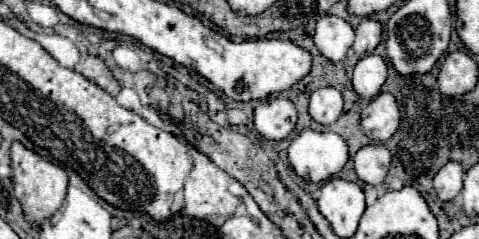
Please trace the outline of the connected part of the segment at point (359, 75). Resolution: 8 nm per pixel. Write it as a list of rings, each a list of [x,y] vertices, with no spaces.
[[[365,55],[357,61],[355,65],[355,71],[353,71],[353,89],[365,97],[365,99],[373,99],[383,83],[387,79],[387,63],[381,55]]]

